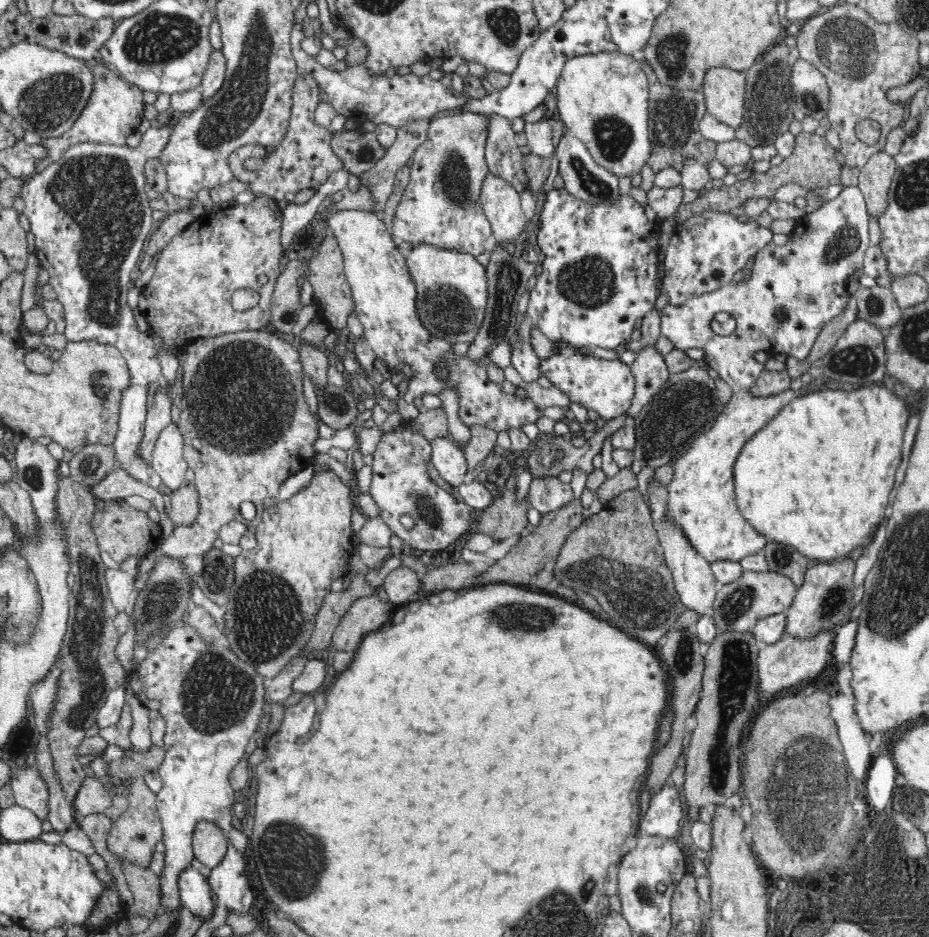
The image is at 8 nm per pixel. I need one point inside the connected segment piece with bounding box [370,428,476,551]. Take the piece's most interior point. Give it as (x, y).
(425, 517)

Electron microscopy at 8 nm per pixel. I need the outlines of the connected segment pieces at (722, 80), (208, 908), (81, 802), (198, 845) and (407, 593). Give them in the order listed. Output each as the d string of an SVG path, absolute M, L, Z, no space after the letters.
M710 66L704 72L702 93L706 99L706 110L716 117L716 120L738 129L742 124L746 94L746 70L732 70L726 66Z
M190 867L184 870L178 878L178 893L184 909L194 913L196 917L207 920L212 914L212 896L208 878L196 869Z
M85 777L78 794L73 798L77 820L90 814L106 814L111 804L112 792L91 777Z
M198 822L193 834L193 854L202 864L211 869L226 857L229 841L218 825Z
M396 567L385 577L379 592L395 606L404 606L418 598L416 594L420 592L420 575L408 567Z

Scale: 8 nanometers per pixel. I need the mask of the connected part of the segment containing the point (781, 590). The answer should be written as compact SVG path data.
M769 569L766 571L742 570L742 574L730 582L723 584L714 594L713 618L717 634L720 632L753 632L754 626L762 618L773 614L786 613L794 602L796 588L794 583L783 574Z

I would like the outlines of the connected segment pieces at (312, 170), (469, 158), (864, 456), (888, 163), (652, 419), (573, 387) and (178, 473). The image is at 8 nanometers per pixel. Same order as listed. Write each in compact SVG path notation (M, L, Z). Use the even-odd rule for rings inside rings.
M297 74L296 80L294 80L294 84L292 84L292 110L290 110L290 124L288 124L288 132L284 134L285 138L283 139L283 142L278 147L274 147L268 150L264 161L261 161L256 157L252 157L248 158L248 160L244 162L244 166L246 166L246 168L252 169L253 171L257 172L257 179L253 182L253 185L250 185L250 183L239 181L236 178L232 181L228 181L226 184L218 184L216 188L212 188L212 190L209 190L211 201L218 202L221 205L234 204L234 196L236 196L238 192L244 192L244 190L246 190L246 192L255 192L256 194L265 194L268 198L273 198L276 201L284 200L284 196L286 196L288 192L296 194L297 192L300 192L300 190L306 190L306 188L313 188L317 191L318 188L320 188L320 186L322 186L322 184L324 184L324 182L328 180L328 176L332 175L333 172L344 169L344 163L342 162L345 160L341 157L338 157L338 155L336 155L336 153L334 153L334 150L332 149L332 133L328 131L328 128L320 126L316 123L316 121L314 121L314 110L316 110L316 106L320 104L320 98L318 97L318 94L320 94L320 92L321 90L317 87L316 81L311 76L307 76L307 74Z
M457 112L443 113L434 117L434 121L425 124L426 141L413 153L409 163L410 179L400 200L391 234L396 241L410 242L413 246L422 243L444 249L454 249L478 256L486 250L486 240L493 234L491 224L486 218L480 202L482 180L489 171L484 152L488 139L488 117L480 113Z
M882 384L872 388L852 389L852 392L840 392L840 390L820 388L820 392L812 392L810 396L800 396L794 398L790 404L783 408L762 430L759 430L742 447L737 461L734 463L734 490L737 498L738 508L742 516L757 530L767 542L779 542L784 546L790 546L797 550L799 554L805 556L810 562L829 562L830 560L855 555L858 553L860 544L867 543L872 538L872 530L880 524L888 506L890 492L894 488L896 470L900 466L902 448L902 438L904 438L904 428L908 422L908 410L904 408L902 400L892 394L889 389Z
M882 151L874 153L860 169L858 187L862 191L867 213L872 218L886 210L888 188L896 170L894 157Z
M700 367L688 368L683 372L671 374L669 380L653 398L641 409L635 418L636 444L631 470L640 474L644 468L660 468L672 463L686 453L693 440L715 421L724 406L716 391L715 380Z
M562 346L560 356L550 356L550 360L542 360L542 374L552 380L556 388L568 394L574 404L582 404L582 408L592 408L603 420L610 420L624 415L634 399L635 379L631 368L621 360L600 360L580 356L572 348Z
M173 422L160 432L152 448L151 465L162 478L162 490L174 492L185 485L187 462L183 455L185 440L178 426Z

